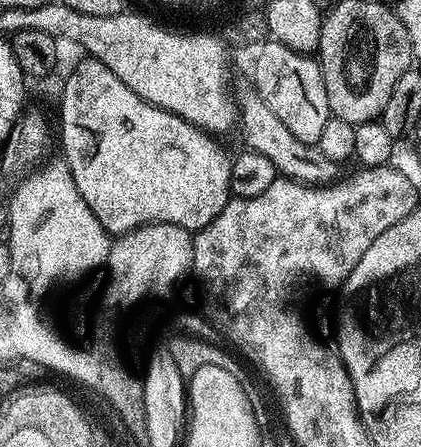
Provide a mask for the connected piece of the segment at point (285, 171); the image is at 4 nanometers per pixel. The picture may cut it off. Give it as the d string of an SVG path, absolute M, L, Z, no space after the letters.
M251 97L245 103L242 103L246 107L246 119L242 121L242 127L244 123L245 137L248 141L247 146L251 150L262 153L262 157L267 157L269 161L274 165L274 169L285 179L293 179L295 183L306 183L309 185L332 185L337 182L338 176L336 174L342 171L341 164L330 161L330 157L320 152L316 146L306 141L298 141L298 137L294 137L294 133L290 133L290 129L286 129L286 125L282 125L282 121L278 121L278 117L270 110L270 105L266 105L266 101L262 101L258 97Z

